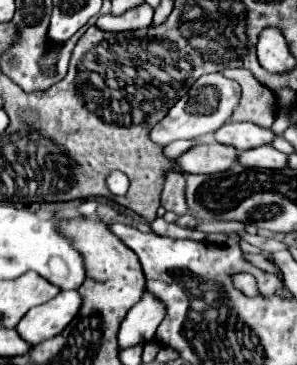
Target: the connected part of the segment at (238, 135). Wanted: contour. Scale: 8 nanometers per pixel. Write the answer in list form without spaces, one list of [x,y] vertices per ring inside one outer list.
[[[227,122],[213,134],[213,140],[225,146],[233,146],[235,150],[243,152],[255,146],[269,144],[273,140],[273,134],[271,130],[257,128],[255,124],[249,124],[249,122],[239,122],[239,124]]]

